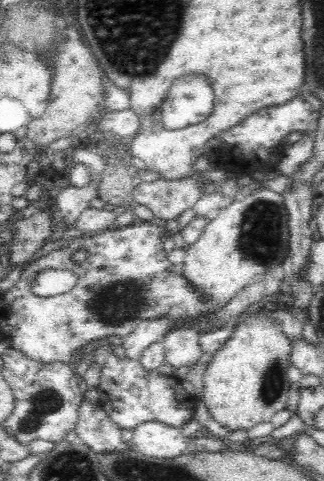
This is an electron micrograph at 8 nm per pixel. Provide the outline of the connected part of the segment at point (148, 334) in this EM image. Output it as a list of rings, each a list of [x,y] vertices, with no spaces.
[[[157,318],[139,322],[139,325],[127,337],[121,341],[121,347],[125,350],[125,359],[139,360],[143,351],[155,341],[159,341],[171,330],[167,318]]]

